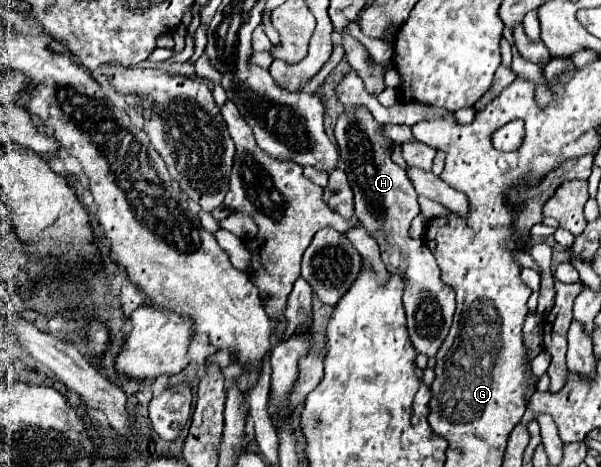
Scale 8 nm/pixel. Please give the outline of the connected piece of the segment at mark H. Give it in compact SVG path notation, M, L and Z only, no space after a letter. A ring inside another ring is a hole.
M346 108L342 112L342 116L338 118L336 126L334 126L334 134L336 134L338 146L340 146L340 160L344 162L350 186L354 190L356 216L364 224L368 234L374 236L376 242L380 244L382 262L384 262L384 252L392 252L392 262L386 264L386 268L400 272L404 276L404 280L406 280L404 308L406 308L406 318L408 318L410 340L412 340L416 352L422 352L426 356L434 356L434 352L438 350L438 344L442 344L442 340L446 338L446 332L450 330L452 314L456 310L456 300L454 300L454 290L440 280L440 268L438 268L438 264L434 260L434 254L428 250L424 240L412 238L410 232L408 232L412 218L420 212L416 190L414 190L410 178L406 176L406 172L398 164L394 164L390 160L390 152L386 152L386 144L390 144L390 138L384 138L380 134L380 124L372 118L372 114L368 110Z

